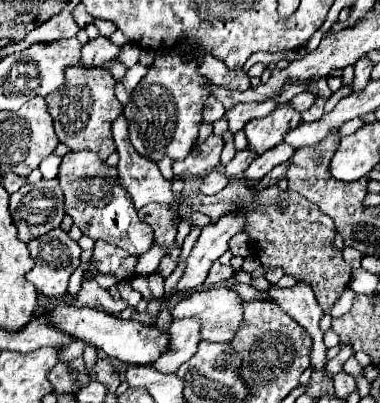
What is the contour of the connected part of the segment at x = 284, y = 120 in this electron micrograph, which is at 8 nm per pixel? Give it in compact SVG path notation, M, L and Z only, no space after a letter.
M284 102L284 104L278 104L278 110L270 112L270 116L264 116L262 120L250 120L244 132L250 148L262 154L268 148L278 146L284 134L298 124L300 124L300 112L294 112L294 108L290 108L288 102Z

